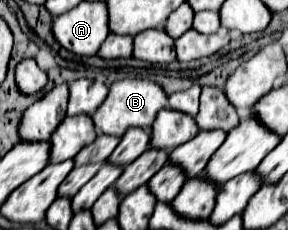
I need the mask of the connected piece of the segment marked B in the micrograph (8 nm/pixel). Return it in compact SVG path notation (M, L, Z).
M121 79L109 87L105 103L93 113L93 123L99 133L121 137L129 127L151 127L157 113L167 105L167 91L149 79Z

